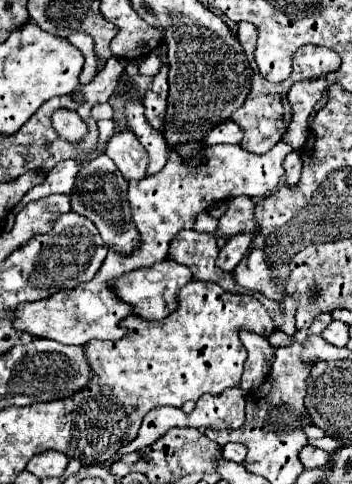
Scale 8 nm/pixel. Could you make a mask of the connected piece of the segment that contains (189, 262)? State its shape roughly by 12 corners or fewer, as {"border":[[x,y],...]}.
{"border":[[179,231],[169,259],[189,267],[195,281],[243,293],[233,275],[215,265],[215,235]]}

